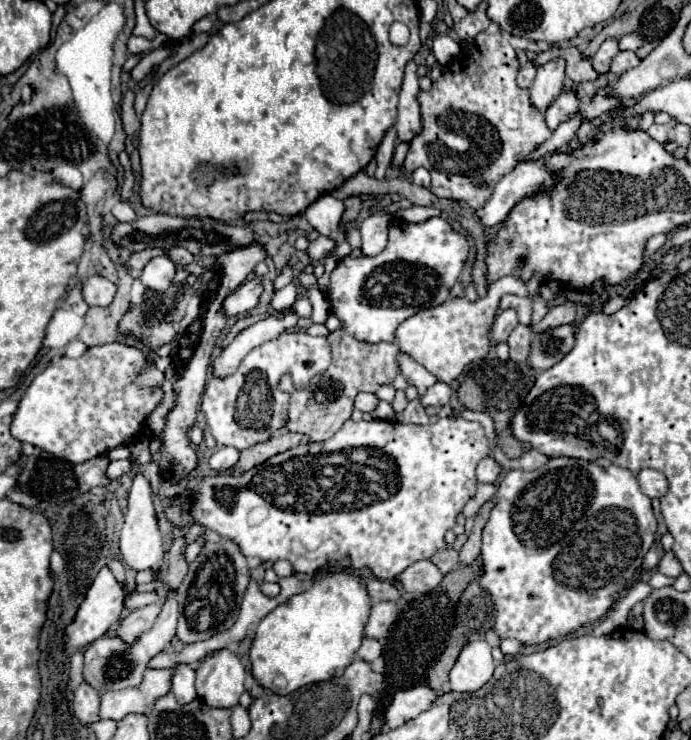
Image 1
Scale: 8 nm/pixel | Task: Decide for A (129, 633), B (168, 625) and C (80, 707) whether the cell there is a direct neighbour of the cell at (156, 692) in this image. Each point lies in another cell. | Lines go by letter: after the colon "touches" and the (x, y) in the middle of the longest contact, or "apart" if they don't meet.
A: apart
B: touches (129, 687)
C: touches (99, 707)

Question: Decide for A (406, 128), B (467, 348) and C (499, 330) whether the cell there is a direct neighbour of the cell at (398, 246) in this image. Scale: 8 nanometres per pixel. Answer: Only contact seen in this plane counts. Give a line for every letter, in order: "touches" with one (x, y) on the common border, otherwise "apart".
A: apart
B: touches (416, 313)
C: apart

